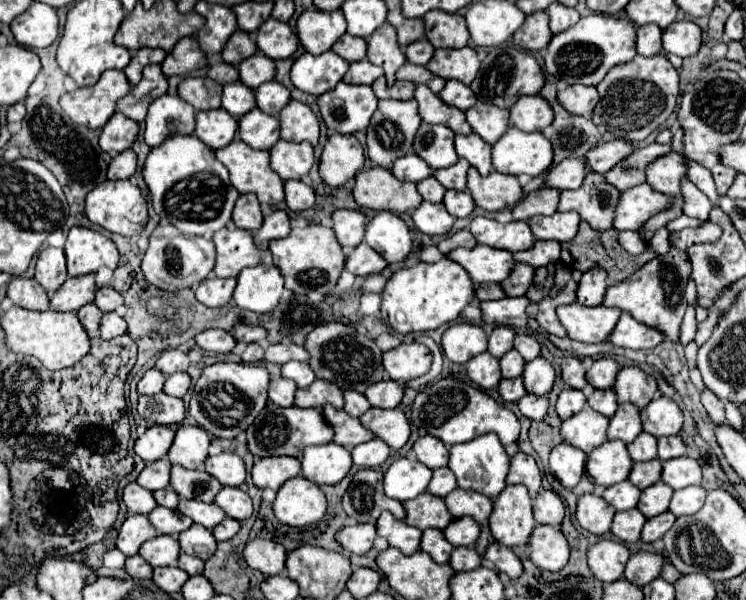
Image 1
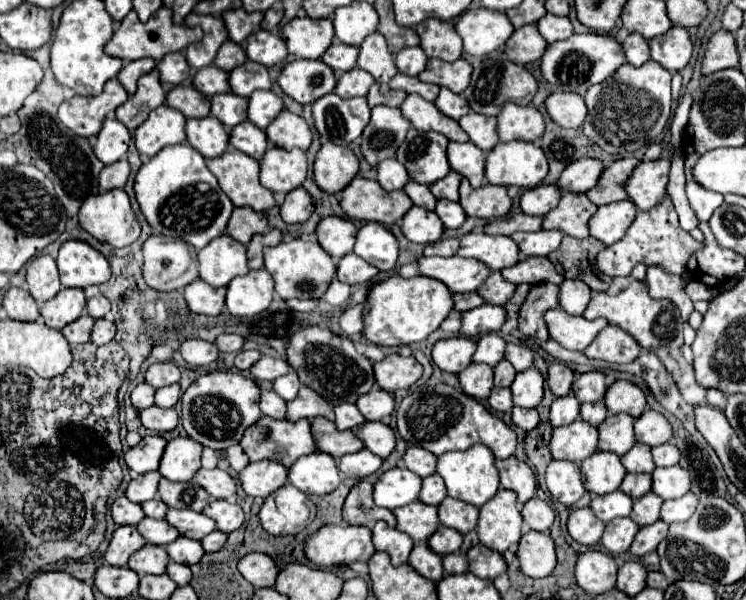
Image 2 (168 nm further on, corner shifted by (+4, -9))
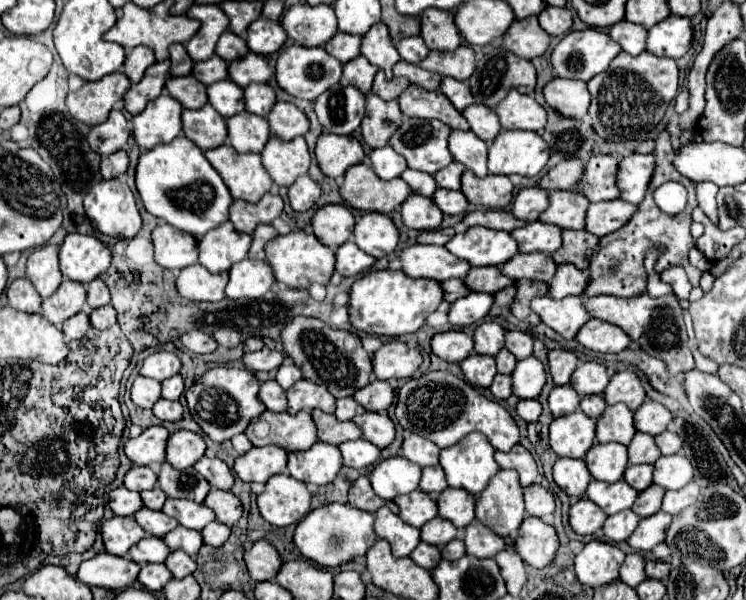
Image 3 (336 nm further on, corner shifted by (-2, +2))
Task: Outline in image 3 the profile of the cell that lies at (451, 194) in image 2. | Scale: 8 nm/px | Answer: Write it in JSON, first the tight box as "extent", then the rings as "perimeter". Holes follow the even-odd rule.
{"extent":[434,162,466,190],"perimeter":[[[452,162],[448,164],[446,168],[442,168],[440,172],[434,174],[434,180],[440,188],[448,188],[448,190],[460,190],[460,178],[462,178],[462,172],[466,168],[460,164],[460,162]]]}

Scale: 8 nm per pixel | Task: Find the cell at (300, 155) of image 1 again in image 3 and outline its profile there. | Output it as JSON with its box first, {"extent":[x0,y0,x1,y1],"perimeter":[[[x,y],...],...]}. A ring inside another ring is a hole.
{"extent":[262,136,310,188],"perimeter":[[[302,136],[288,142],[270,138],[262,152],[262,164],[278,186],[288,188],[298,176],[304,176],[308,172],[310,166],[308,146]]]}

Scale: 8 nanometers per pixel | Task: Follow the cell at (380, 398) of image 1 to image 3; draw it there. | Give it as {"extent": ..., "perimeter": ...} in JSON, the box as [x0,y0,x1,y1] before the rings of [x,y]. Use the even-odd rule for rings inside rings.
{"extent":[354,380,394,412],"perimeter":[[[374,380],[368,386],[354,392],[354,400],[370,412],[386,412],[394,400],[394,390],[388,382]]]}

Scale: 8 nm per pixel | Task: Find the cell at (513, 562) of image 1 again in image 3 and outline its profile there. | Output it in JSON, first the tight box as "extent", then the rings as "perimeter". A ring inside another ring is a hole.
{"extent":[464,524,504,558],"perimeter":[[[470,524],[466,528],[464,544],[466,552],[478,558],[494,558],[500,550],[504,550],[504,540],[484,524]]]}

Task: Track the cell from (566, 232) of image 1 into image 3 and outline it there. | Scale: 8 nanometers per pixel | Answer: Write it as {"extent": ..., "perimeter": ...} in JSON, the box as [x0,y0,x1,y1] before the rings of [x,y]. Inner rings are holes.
{"extent":[510,220,562,254],"perimeter":[[[536,220],[536,222],[530,222],[522,228],[516,228],[514,232],[510,232],[510,236],[516,240],[520,252],[526,252],[526,254],[530,254],[530,252],[552,254],[562,244],[560,232],[562,230]]]}

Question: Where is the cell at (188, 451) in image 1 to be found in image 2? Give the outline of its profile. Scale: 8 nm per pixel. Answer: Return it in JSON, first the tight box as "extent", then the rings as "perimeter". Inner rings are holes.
{"extent":[158,437,204,481],"perimeter":[[[190,437],[170,439],[158,471],[170,481],[190,481],[200,469],[202,449],[204,447]]]}

